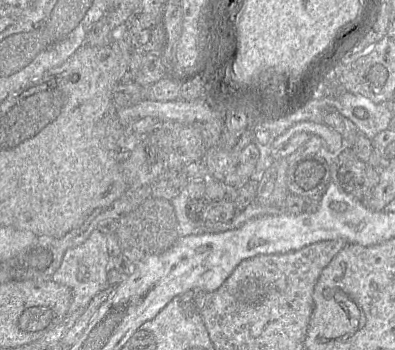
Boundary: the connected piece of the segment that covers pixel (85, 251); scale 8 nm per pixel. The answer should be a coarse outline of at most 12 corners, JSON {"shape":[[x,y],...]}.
{"shape":[[107,235],[65,252],[52,281],[72,292],[65,329],[110,287]]}

